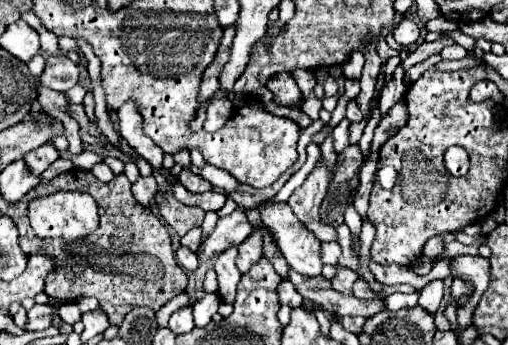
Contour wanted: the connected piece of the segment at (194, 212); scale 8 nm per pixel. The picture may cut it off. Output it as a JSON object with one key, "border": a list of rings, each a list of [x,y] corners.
{"border":[[[169,173],[169,179],[167,179],[167,191],[161,193],[157,191],[155,195],[155,203],[157,203],[157,209],[159,209],[159,215],[165,219],[165,223],[179,235],[183,237],[189,229],[193,227],[199,227],[203,223],[203,209],[199,207],[185,207],[183,203],[179,203],[173,195],[173,183],[177,181],[175,175]]]}

